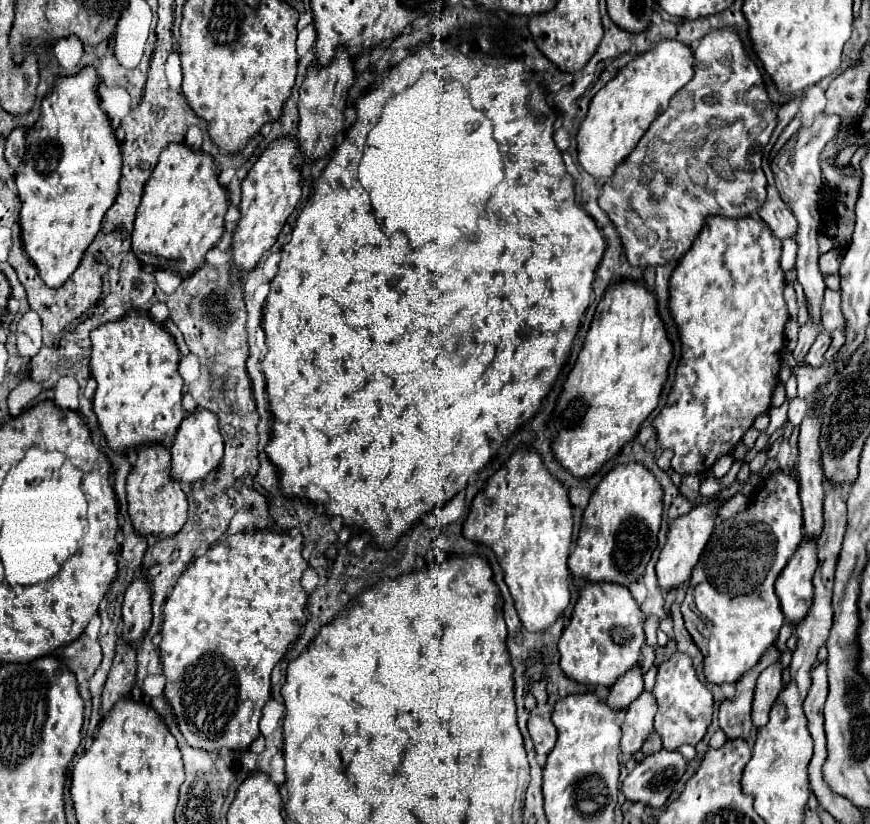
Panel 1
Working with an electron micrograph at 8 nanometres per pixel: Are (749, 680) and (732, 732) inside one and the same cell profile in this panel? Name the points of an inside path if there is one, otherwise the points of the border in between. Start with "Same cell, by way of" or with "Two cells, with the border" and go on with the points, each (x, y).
Same cell, by way of (741, 707)

